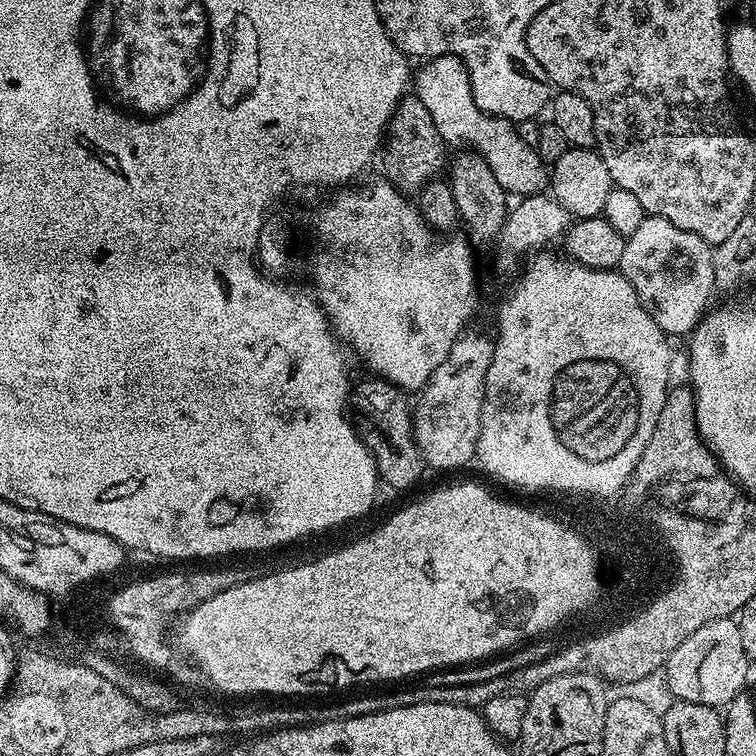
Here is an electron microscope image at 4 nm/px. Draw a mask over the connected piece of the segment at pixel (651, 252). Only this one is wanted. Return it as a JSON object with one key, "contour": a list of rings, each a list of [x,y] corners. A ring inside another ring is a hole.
{"contour":[[[645,215],[642,226],[626,237],[619,271],[634,286],[644,309],[669,337],[687,337],[709,311],[708,299],[718,285],[714,274],[714,248],[698,234],[678,230],[661,216]]]}

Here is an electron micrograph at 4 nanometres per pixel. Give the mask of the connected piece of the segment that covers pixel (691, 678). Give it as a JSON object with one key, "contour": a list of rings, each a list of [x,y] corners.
{"contour":[[[732,618],[706,622],[706,626],[694,630],[678,650],[668,655],[662,672],[676,700],[698,702],[720,710],[745,691],[748,648],[744,645],[744,632],[736,622]]]}

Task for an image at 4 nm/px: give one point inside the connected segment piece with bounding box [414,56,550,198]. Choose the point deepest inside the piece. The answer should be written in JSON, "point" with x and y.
{"point":[443,86]}

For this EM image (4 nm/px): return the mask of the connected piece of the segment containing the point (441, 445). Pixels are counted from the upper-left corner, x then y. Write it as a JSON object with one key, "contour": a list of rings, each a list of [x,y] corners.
{"contour":[[[472,331],[461,332],[450,354],[446,354],[442,366],[438,366],[434,374],[430,374],[427,384],[422,389],[422,395],[428,404],[417,403],[412,414],[412,437],[429,469],[441,468],[442,471],[448,472],[451,468],[464,468],[476,460],[476,443],[480,437],[480,414],[484,405],[484,383],[490,370],[490,362],[494,358],[496,342],[491,335]]]}

